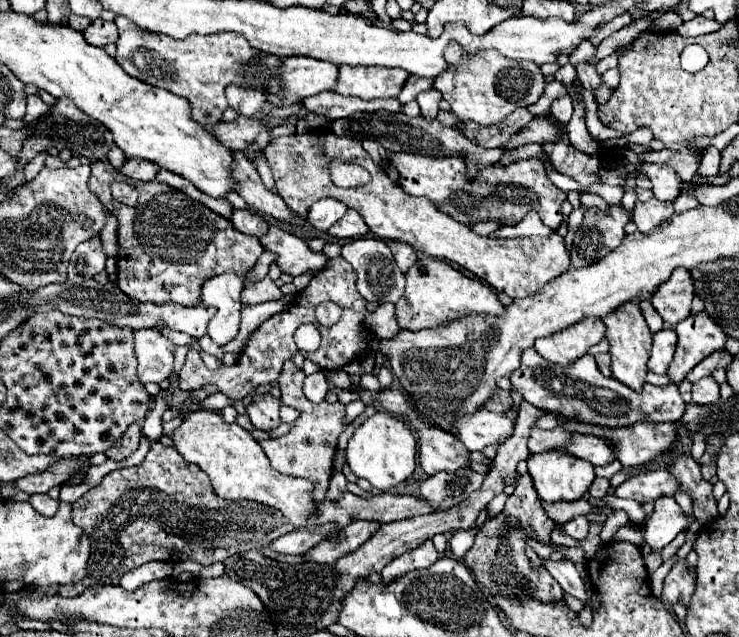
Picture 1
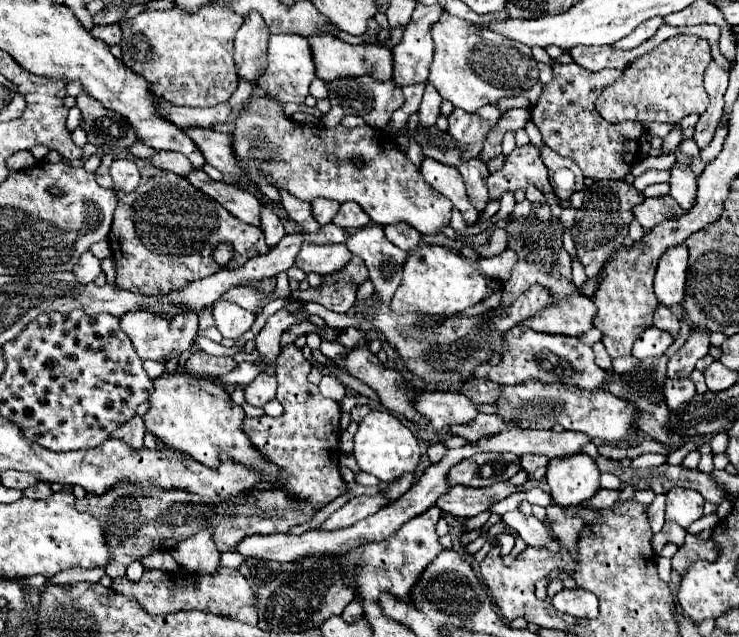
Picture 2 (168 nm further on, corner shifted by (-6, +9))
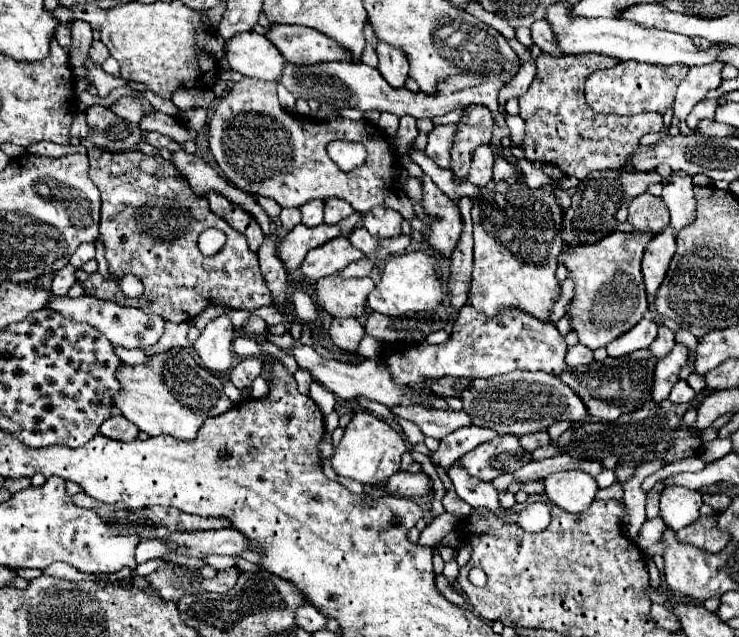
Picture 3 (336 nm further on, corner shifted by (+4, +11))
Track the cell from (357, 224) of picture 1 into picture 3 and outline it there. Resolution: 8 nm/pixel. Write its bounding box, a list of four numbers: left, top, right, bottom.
[325,198,353,224]

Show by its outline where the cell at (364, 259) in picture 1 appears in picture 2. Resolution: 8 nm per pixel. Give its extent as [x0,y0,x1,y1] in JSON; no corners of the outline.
[347,224,407,308]

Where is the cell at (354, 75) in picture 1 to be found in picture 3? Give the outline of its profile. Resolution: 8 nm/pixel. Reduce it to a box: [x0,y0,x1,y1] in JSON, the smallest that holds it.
[265,24,351,64]

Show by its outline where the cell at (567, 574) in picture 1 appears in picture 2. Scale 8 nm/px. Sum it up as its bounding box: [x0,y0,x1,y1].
[503,510,561,556]

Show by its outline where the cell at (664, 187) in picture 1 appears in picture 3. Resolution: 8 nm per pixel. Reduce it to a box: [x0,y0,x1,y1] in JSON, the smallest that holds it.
[661,174,695,232]

